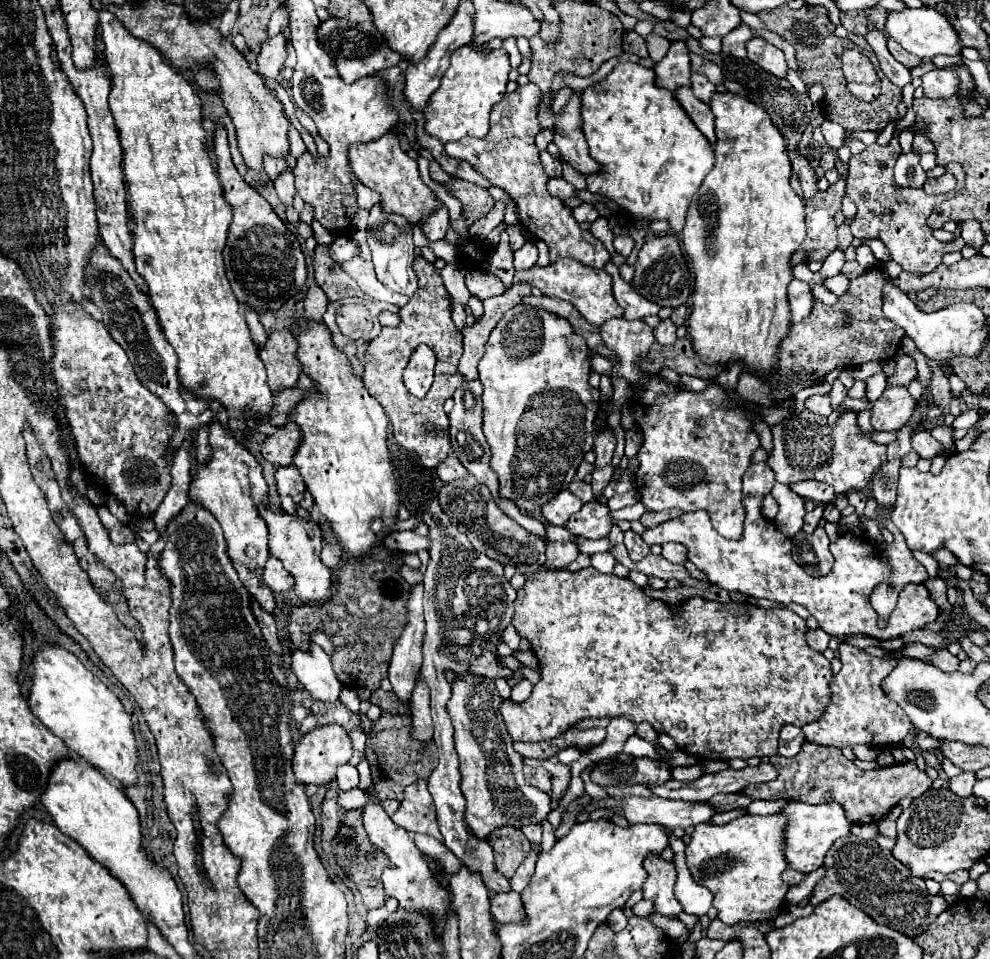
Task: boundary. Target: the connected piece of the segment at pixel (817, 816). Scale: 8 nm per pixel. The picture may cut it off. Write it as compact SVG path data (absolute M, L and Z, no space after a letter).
M791 802L783 808L783 814L789 818L789 826L785 830L785 856L791 868L799 870L799 872L813 872L823 864L825 854L831 850L831 846L835 844L835 840L843 838L843 836L851 836L851 822L847 820L843 806L835 804L835 802L827 802L827 804L803 804L803 802Z

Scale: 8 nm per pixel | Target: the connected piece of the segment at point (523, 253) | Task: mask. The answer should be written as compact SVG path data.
M525 242L519 252L515 252L515 270L529 270L537 262L537 248L533 242Z

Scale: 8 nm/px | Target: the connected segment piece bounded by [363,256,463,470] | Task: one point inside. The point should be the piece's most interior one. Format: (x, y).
(420, 425)

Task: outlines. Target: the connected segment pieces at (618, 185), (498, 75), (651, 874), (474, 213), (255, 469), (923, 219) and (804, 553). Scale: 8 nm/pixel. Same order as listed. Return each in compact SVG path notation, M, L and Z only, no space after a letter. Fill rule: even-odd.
M621 62L607 78L581 92L581 118L589 154L603 166L601 174L586 177L587 190L617 202L619 208L625 210L627 218L669 220L671 230L679 232L685 224L685 214L693 194L713 168L713 148L691 122L687 112L683 112L673 92L667 92L655 84L655 72L651 68Z
M463 46L453 52L451 64L441 78L441 86L433 92L427 102L425 114L425 132L445 142L455 142L465 136L485 138L489 132L489 112L491 106L503 100L507 76L511 72L509 54L501 50L493 50L491 54L481 54L473 46Z
M651 854L643 866L647 870L647 880L643 884L643 898L653 902L653 912L667 918L677 918L683 906L673 894L673 886L675 886L673 862L665 862L659 856Z
M435 160L431 162L429 170L431 170L431 178L439 184L449 186L449 194L455 196L463 204L463 216L465 216L467 226L471 226L473 222L477 222L479 218L483 218L485 214L489 214L495 208L495 200L491 198L491 194L485 188L479 188L475 184L469 184L465 180L445 174L443 168L439 168L439 164Z
M211 420L211 448L213 456L205 466L193 466L191 468L191 500L197 500L197 504L205 506L221 524L221 530L227 540L227 554L233 560L235 570L239 572L241 582L245 584L245 572L251 574L251 594L261 604L261 608L269 614L275 610L275 594L271 588L255 580L255 576L261 576L263 566L269 558L269 546L267 546L267 524L263 518L259 518L259 506L269 504L267 484L261 474L261 466L255 460L255 456L239 444L217 420Z
M893 140L887 146L867 146L861 154L851 156L849 160L849 176L845 194L855 202L857 216L851 222L851 232L855 238L879 238L889 250L891 258L901 264L903 270L913 274L927 274L941 264L941 258L947 252L959 252L965 242L957 236L951 242L939 242L933 236L933 228L927 224L929 214L941 202L949 200L947 194L927 196L923 190L897 188L893 182L893 166L895 156L901 154L899 142Z
M819 526L807 538L793 538L793 560L811 576L825 576L831 570L833 556L829 552L829 538Z

